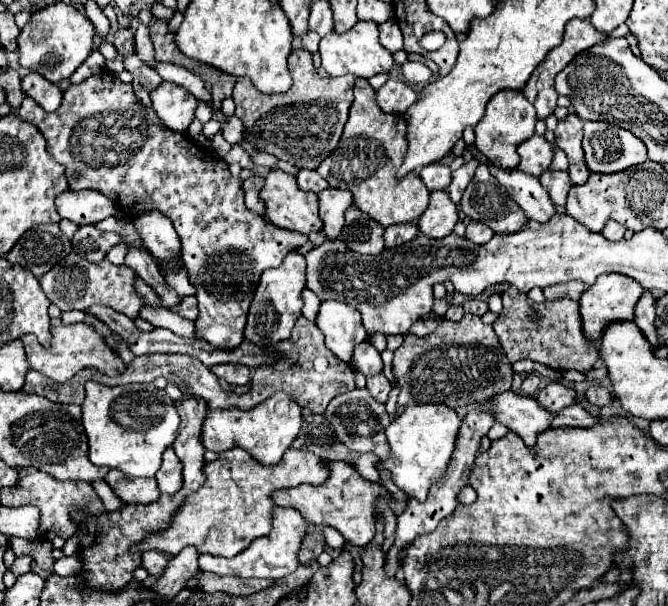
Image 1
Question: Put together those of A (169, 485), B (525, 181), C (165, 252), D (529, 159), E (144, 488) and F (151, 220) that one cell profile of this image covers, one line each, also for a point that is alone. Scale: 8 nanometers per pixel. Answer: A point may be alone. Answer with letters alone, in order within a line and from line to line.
A
B
C F
D
E

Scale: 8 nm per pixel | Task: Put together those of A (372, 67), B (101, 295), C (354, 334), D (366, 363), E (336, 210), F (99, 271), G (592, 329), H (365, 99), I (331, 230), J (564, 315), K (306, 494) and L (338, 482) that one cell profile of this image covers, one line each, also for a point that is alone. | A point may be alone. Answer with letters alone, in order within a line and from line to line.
A
B F
C
D
E I
G
H
J
K L

